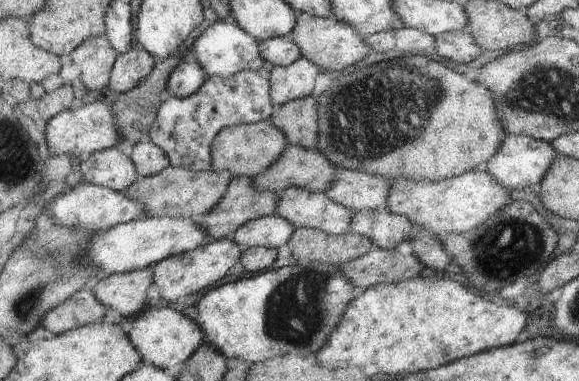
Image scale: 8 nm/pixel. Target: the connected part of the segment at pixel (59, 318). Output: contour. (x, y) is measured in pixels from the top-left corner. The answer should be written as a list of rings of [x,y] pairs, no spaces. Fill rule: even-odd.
[[[80,290],[48,312],[42,325],[57,336],[68,330],[102,322],[104,317],[106,317],[106,305],[96,297],[95,291]]]

